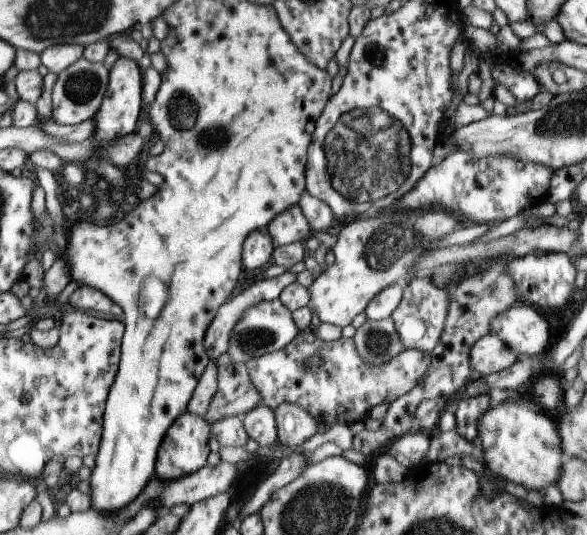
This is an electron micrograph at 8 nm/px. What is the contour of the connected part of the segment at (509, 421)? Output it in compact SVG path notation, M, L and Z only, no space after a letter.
M520 399L515 403L501 403L491 407L479 419L478 436L481 439L487 468L506 481L511 481L525 489L544 489L557 485L563 471L563 447L558 427L544 410L532 402Z

